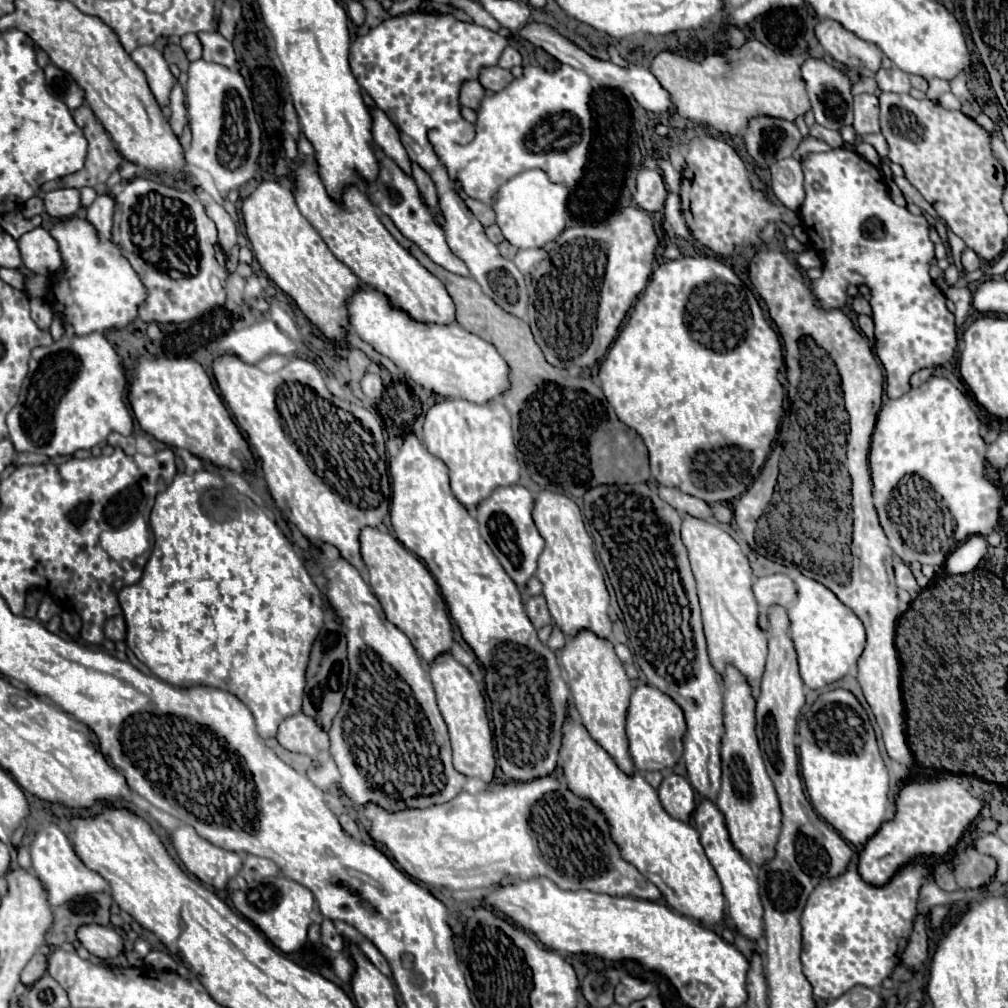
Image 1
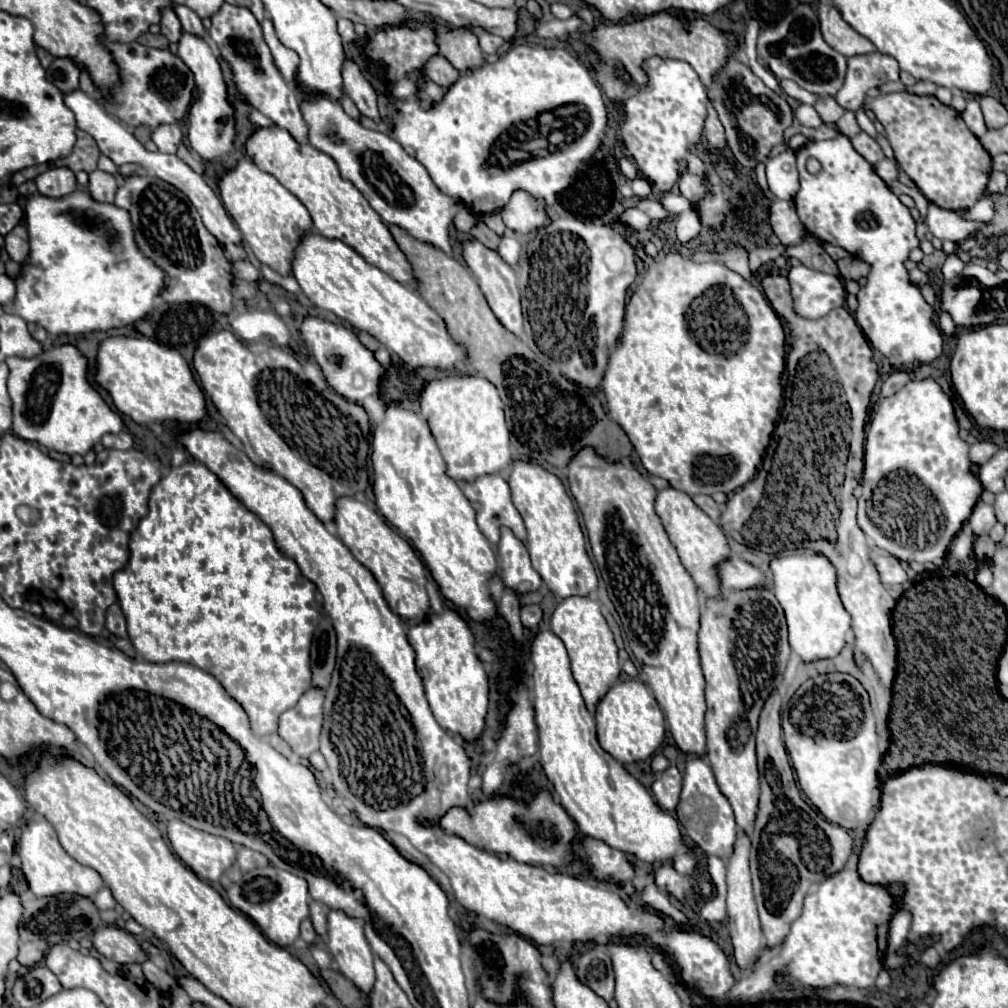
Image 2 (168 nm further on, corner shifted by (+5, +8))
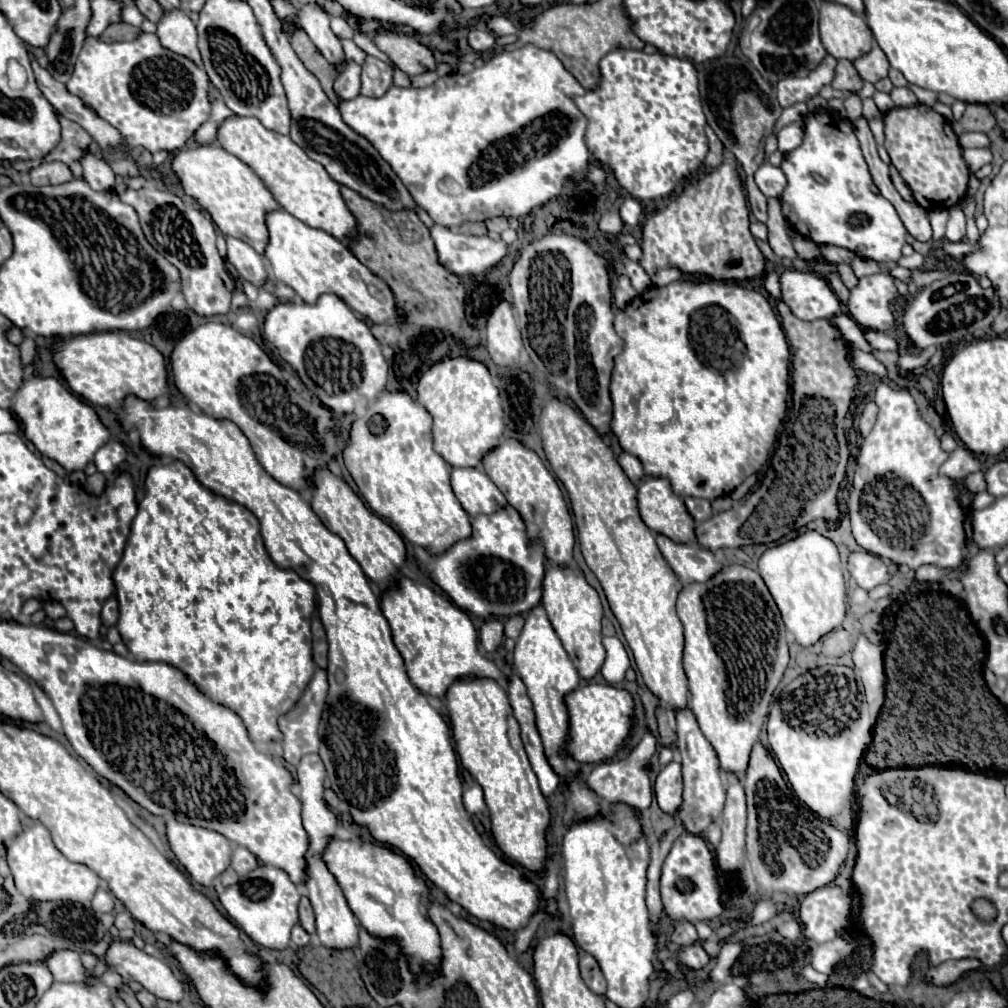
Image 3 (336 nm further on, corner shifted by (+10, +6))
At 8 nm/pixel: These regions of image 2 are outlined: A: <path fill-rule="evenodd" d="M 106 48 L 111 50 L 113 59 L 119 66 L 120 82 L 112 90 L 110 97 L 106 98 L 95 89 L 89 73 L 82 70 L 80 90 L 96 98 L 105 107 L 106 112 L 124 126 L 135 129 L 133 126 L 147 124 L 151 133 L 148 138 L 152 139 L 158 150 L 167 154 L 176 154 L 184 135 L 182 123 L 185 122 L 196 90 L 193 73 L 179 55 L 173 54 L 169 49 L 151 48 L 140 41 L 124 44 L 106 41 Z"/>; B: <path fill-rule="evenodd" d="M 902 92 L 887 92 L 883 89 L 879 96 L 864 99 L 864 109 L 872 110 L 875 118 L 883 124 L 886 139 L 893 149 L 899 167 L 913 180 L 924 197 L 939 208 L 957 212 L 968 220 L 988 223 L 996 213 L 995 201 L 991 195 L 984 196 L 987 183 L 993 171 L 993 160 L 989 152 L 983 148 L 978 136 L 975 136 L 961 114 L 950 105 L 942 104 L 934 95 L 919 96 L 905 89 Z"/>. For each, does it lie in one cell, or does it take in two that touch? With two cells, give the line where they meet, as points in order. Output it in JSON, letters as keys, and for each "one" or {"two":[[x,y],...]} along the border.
{"A":{"two":[[181,124],[179,122],[163,122],[150,130]]},"B":{"two":[[984,197],[971,208],[957,212]]}}

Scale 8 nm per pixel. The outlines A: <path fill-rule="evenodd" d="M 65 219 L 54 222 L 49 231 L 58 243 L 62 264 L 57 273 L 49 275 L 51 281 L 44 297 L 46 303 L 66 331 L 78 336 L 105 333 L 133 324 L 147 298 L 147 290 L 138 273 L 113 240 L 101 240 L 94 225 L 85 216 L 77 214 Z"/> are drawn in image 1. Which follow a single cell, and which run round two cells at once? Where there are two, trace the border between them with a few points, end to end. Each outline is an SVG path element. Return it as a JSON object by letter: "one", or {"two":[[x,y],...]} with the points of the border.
{"A":"one"}

